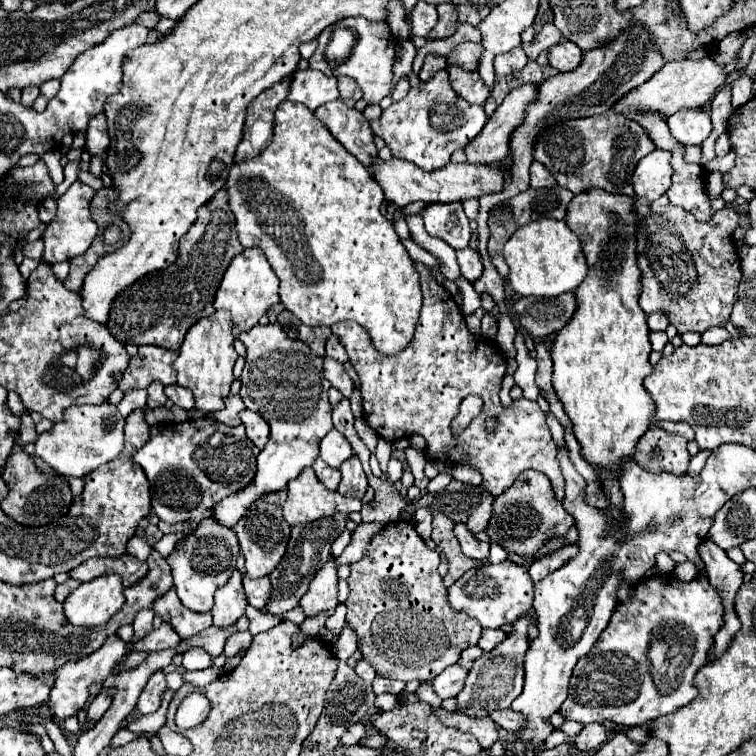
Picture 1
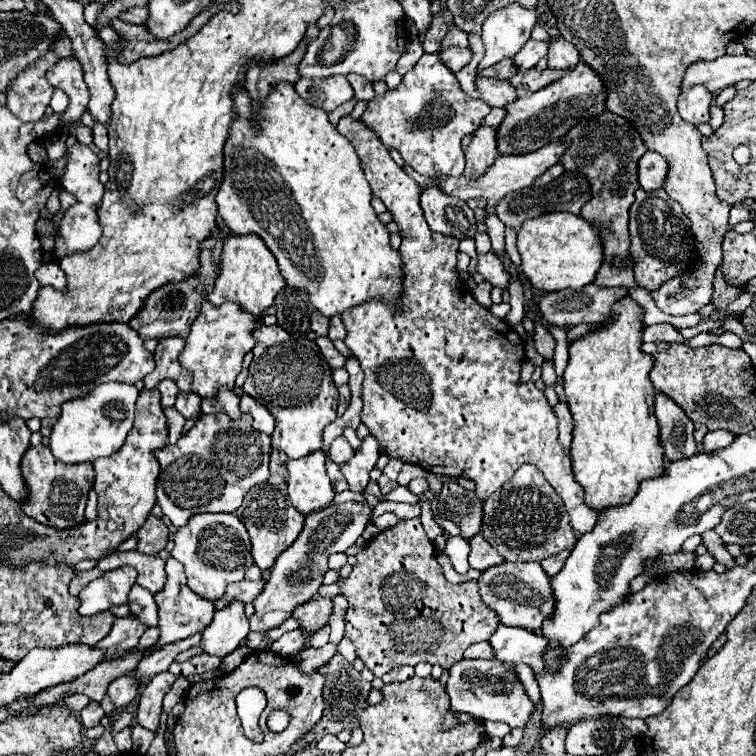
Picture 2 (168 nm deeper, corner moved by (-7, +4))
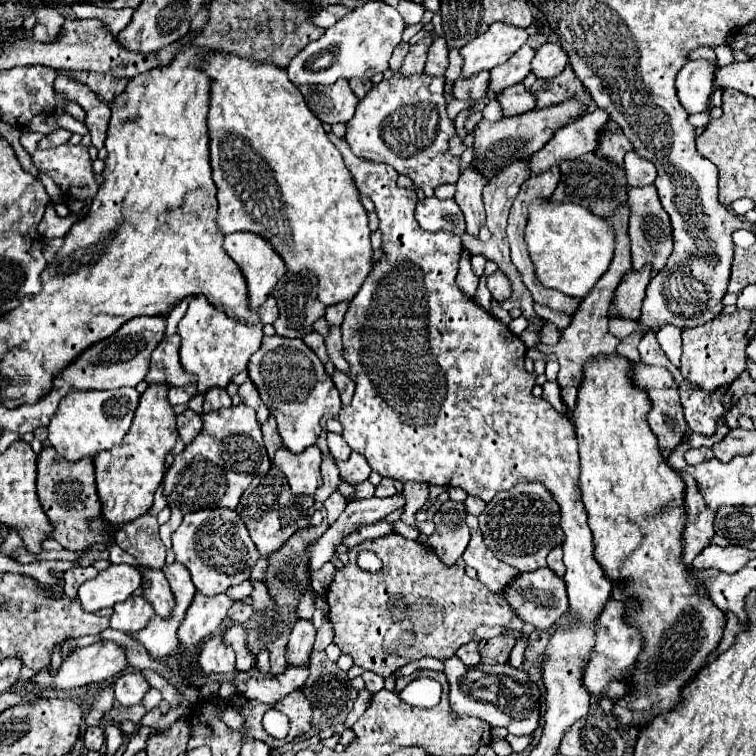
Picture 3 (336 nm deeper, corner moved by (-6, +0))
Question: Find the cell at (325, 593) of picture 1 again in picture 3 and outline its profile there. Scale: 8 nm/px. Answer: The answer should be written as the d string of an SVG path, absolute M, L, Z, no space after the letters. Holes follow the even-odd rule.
M299 618L291 630L289 636L289 644L287 644L287 660L289 664L307 664L309 662L309 654L315 642L315 626L311 620L303 620Z

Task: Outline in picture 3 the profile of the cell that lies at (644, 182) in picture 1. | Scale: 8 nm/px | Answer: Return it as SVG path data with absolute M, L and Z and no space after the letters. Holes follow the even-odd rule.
M635 152L625 154L625 172L627 172L627 178L629 178L627 180L629 186L647 186L647 184L653 184L655 176L657 176L655 166L649 160L637 156Z

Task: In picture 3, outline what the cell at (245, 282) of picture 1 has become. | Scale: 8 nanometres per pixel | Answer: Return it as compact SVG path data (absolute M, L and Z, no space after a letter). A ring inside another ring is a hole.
M237 232L237 234L225 236L223 248L235 260L235 264L241 268L245 282L247 282L249 310L255 310L257 306L261 306L267 300L267 296L273 292L275 284L285 274L285 264L281 260L281 256L273 248L269 248L269 242L265 242L263 238L259 238L257 234L251 234L251 232Z

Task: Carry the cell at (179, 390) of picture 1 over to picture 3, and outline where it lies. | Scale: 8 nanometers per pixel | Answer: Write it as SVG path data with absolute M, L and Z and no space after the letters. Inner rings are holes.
M185 410L183 414L177 416L177 430L185 444L189 444L201 432L201 428L203 428L201 414L197 414L193 410Z

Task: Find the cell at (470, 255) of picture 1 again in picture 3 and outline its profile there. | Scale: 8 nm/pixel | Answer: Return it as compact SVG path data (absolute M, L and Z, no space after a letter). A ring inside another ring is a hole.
M501 270L487 276L487 288L491 290L491 296L497 302L503 302L503 300L507 300L511 296L511 284L509 284L509 280L505 278L505 274Z

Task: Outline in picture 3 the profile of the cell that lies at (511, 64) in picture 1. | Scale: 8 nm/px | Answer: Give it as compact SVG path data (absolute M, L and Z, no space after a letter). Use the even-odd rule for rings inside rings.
M477 72L469 78L457 78L455 86L453 86L453 96L459 100L467 100L467 98L475 98L475 100L485 100L487 98L487 90L489 90L489 72Z

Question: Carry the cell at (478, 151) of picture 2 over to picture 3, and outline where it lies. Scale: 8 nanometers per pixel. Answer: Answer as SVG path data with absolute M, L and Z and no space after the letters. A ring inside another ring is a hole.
M471 164L463 170L457 182L455 202L463 210L463 216L467 220L467 232L471 236L477 236L479 228L485 224L485 208L483 208L485 184L487 184L487 178L479 170L475 170Z

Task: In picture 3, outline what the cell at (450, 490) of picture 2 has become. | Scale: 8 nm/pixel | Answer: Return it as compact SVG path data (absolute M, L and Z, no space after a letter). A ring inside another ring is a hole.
M447 500L433 516L435 534L431 536L431 548L439 554L441 562L453 566L457 558L465 552L469 544L469 528L467 528L467 512L463 502Z

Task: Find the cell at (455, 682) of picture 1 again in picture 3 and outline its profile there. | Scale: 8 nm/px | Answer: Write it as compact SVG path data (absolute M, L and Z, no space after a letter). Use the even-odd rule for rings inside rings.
M453 656L445 660L445 676L451 686L449 702L455 716L475 716L489 726L503 726L515 736L533 734L539 726L539 688L529 680L527 672L515 670L509 664L465 666L457 656Z

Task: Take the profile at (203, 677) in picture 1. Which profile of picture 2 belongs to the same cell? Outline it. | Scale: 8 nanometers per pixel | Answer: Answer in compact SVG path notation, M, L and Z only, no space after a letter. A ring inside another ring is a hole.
M132 726L132 746L136 748L136 750L148 750L148 746L150 746L150 742L154 740L154 734L152 732L148 732L146 728L142 728L142 726Z

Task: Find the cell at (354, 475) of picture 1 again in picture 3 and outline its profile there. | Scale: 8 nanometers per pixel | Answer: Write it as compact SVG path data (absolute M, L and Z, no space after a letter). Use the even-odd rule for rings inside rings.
M351 452L351 458L347 462L337 462L337 468L339 468L341 480L349 482L349 484L361 484L371 474L371 466L367 464L365 456L361 456L357 452Z

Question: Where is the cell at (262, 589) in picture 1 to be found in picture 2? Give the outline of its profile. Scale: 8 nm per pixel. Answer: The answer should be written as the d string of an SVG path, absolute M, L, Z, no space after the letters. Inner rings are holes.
M242 580L242 582L234 582L226 588L226 594L222 598L218 598L218 602L214 602L214 608L216 610L222 610L226 604L230 602L254 602L254 598L262 592L262 586L264 586L264 580L258 580L258 582L250 582L250 580Z

